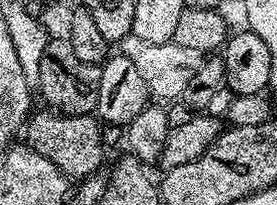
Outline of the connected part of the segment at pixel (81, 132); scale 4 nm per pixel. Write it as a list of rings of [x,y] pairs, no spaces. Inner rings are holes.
[[[52,109],[34,110],[23,128],[23,139],[29,148],[51,161],[64,175],[80,181],[102,170],[107,144],[101,136],[102,124],[93,115],[63,115]]]

